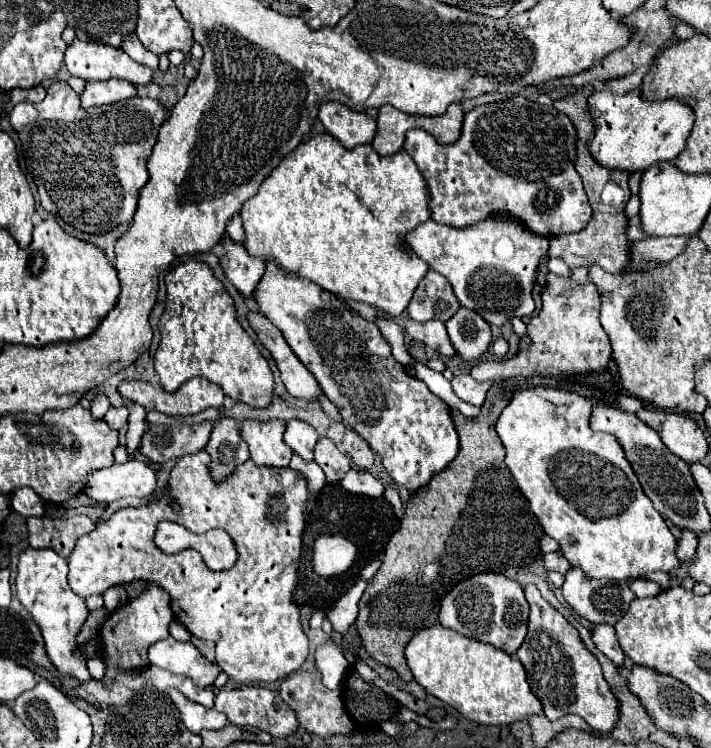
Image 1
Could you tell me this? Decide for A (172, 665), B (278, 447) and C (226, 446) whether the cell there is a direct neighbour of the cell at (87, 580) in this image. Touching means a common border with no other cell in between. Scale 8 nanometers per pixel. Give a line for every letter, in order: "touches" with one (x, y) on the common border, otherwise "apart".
A: touches (218, 665)
B: touches (267, 465)
C: touches (210, 474)

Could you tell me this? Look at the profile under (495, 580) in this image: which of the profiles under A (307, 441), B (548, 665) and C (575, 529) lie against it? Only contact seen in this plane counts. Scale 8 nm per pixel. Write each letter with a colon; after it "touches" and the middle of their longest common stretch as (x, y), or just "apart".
A: apart
B: touches (527, 620)
C: apart

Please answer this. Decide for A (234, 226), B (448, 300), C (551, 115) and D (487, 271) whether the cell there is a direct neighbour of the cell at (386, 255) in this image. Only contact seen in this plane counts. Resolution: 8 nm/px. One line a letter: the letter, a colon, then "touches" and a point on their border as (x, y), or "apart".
A: touches (242, 227)
B: touches (414, 292)
C: touches (422, 177)
D: touches (411, 249)

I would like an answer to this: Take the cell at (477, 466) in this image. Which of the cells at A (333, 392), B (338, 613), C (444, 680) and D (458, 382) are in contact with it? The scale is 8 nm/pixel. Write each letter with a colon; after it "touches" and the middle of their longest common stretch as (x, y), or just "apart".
A: touches (452, 460)
B: touches (358, 603)
C: touches (406, 646)
D: touches (486, 393)

